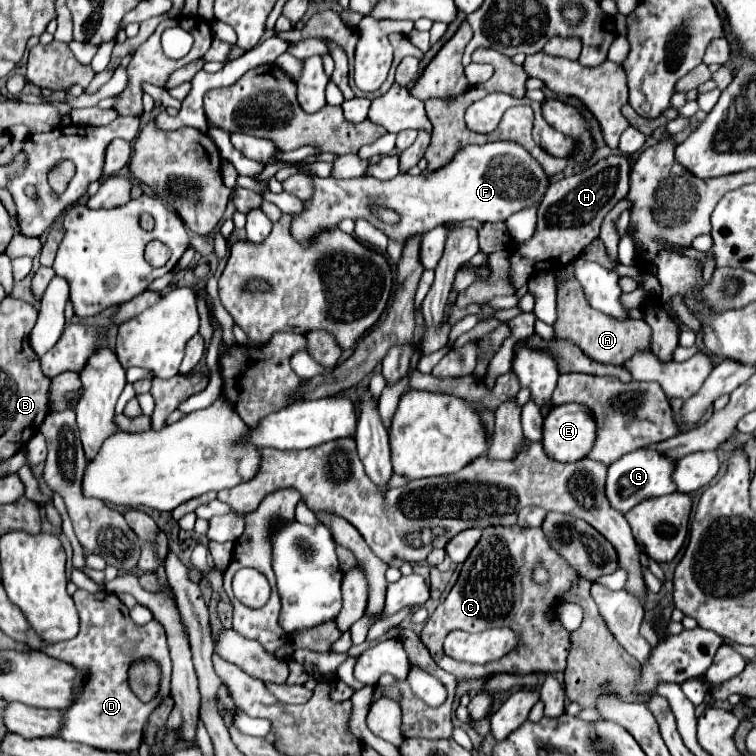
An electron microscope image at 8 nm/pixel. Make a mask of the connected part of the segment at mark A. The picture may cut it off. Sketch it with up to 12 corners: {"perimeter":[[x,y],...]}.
{"perimeter":[[560,277],[556,337],[621,366],[648,349],[646,321],[620,321],[588,305]]}

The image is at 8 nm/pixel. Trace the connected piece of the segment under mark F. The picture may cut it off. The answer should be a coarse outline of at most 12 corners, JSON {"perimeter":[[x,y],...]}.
{"perimeter":[[516,141],[464,145],[436,171],[306,175],[292,215],[310,247],[368,205],[406,243],[442,223],[506,221],[542,201],[548,175]]}

